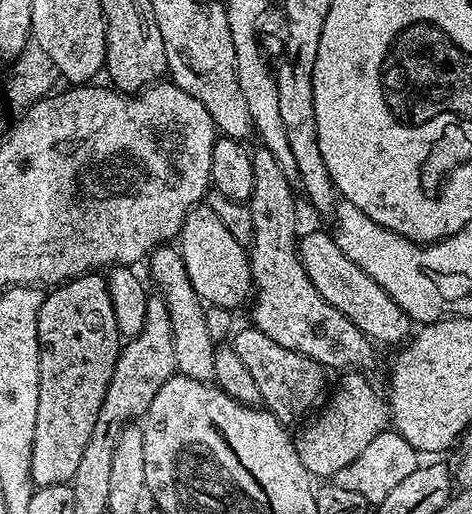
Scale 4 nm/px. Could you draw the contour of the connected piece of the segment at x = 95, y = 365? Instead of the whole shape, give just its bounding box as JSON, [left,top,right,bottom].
[29,271,123,486]

